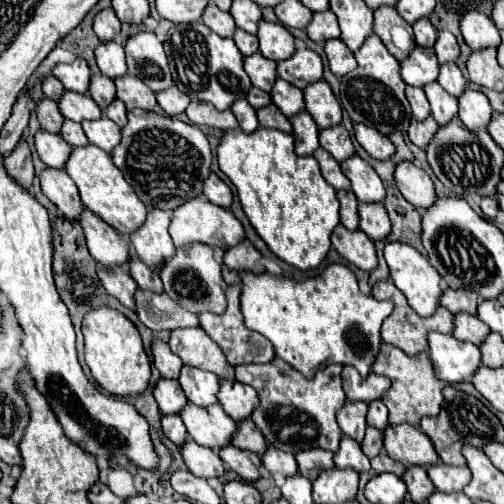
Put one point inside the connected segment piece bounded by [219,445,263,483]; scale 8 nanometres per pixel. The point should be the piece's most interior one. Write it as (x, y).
(246, 464)

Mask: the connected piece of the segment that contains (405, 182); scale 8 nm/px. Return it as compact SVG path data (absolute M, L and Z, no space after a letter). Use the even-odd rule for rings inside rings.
M409 161L399 163L395 171L395 181L403 197L421 211L427 211L437 201L437 193L431 177L415 163Z

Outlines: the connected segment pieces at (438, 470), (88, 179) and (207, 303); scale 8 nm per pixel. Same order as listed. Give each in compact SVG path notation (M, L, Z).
M437 463L435 467L427 467L427 475L433 481L435 489L441 493L457 493L463 491L471 481L471 473L467 467L451 467L445 463Z
M95 145L73 149L65 171L75 181L83 205L89 211L93 211L95 215L99 215L113 229L117 229L121 235L131 235L145 223L147 207L135 195L133 187L125 181L123 173L113 165L111 155L107 155L103 149L99 149Z
M189 245L189 249L177 249L177 255L163 265L161 281L165 285L165 293L177 301L183 309L199 315L203 311L209 313L225 313L227 299L225 299L225 281L221 273L221 263L215 259L213 247L209 245Z

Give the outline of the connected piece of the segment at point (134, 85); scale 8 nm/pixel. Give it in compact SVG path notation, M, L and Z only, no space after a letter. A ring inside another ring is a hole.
M127 75L127 77L115 79L115 85L117 85L117 99L121 99L129 111L131 109L145 109L145 111L155 109L157 105L155 93L141 79Z

